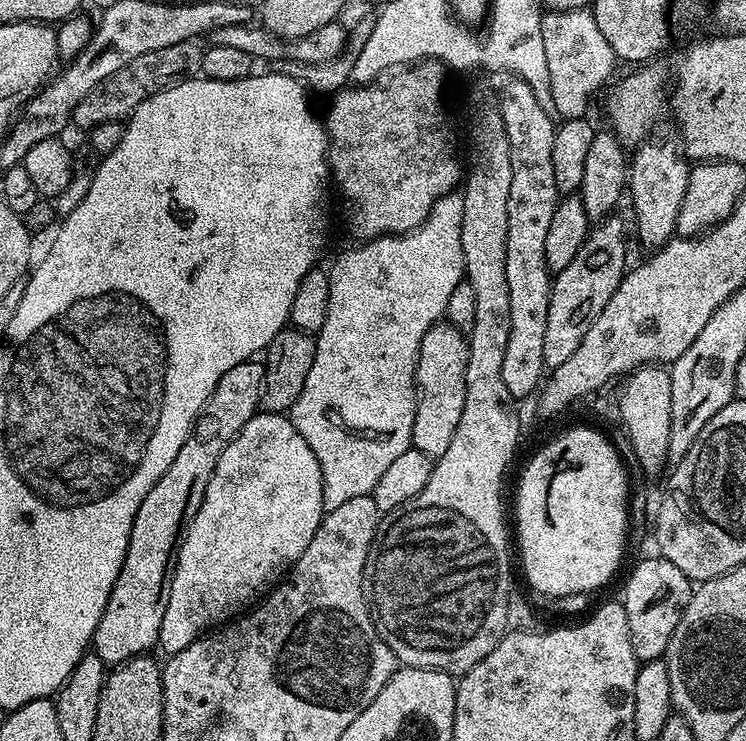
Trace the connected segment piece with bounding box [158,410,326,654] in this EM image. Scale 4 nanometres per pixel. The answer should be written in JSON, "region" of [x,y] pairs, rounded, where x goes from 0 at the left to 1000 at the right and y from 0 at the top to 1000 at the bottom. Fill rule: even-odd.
{"region":[[[345,555],[324,580],[298,607],[292,629],[276,656],[276,667],[265,683],[265,694],[252,706],[241,731],[236,771],[231,773],[228,812],[214,846],[213,873],[229,883],[249,877],[280,850],[323,830],[370,792],[387,767],[416,737],[416,726],[434,700],[434,652],[432,629],[421,618],[410,591],[399,586],[390,565],[373,556]]]}

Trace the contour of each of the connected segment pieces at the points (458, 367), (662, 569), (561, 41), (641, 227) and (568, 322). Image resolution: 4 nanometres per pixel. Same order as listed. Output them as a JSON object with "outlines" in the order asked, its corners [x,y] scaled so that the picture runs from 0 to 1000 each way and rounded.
{"outlines":[[[[587,435],[571,445],[558,490],[558,557],[552,576],[552,603],[576,617],[598,613],[603,591],[614,580],[619,548],[625,548],[625,489],[627,455],[609,439]]],[[[889,753],[878,754],[861,757],[843,775],[834,806],[839,839],[845,845],[845,866],[850,872],[854,892],[858,893],[889,887],[930,798],[929,784],[920,775],[914,775],[914,769],[903,764],[903,758]]],[[[739,12],[728,18],[725,32],[743,151],[755,163],[782,161],[794,127],[816,105],[828,77],[808,50],[792,12]]],[[[865,188],[846,206],[840,251],[840,258],[847,259],[847,281],[853,285],[853,318],[869,337],[878,337],[902,323],[925,231],[924,217],[908,190],[905,194],[901,189],[874,188]]],[[[816,289],[803,298],[790,312],[786,327],[780,327],[775,343],[769,343],[764,359],[759,359],[759,364],[744,368],[743,377],[739,379],[732,453],[728,457],[728,484],[736,498],[753,494],[753,489],[761,487],[769,479],[769,472],[775,472],[775,467],[780,467],[780,456],[786,456],[786,445],[791,445],[791,440],[796,440],[796,429],[802,429],[802,424],[807,424],[807,418],[812,418],[812,408],[818,408],[818,402],[823,402],[823,391],[828,391],[836,368],[843,360],[845,352],[842,352],[840,343],[836,341],[842,335],[840,327],[836,325],[836,300],[830,291],[828,289]]]]}

